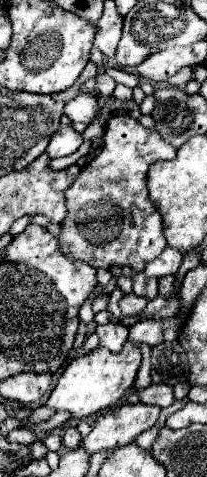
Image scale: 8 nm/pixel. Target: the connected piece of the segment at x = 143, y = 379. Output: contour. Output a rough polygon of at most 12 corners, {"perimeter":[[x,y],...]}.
{"perimeter":[[136,344],[142,352],[142,364],[134,384],[150,386],[150,346]]}

